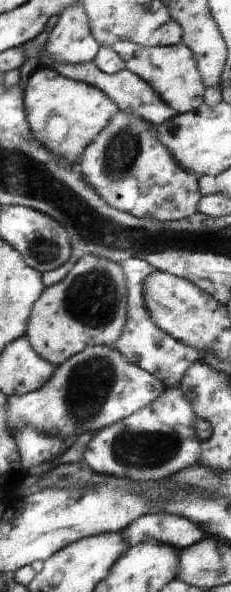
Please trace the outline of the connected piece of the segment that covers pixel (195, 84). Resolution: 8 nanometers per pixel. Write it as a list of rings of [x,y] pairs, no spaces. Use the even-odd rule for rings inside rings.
[[[188,45],[139,47],[125,66],[127,70],[148,81],[164,99],[164,103],[177,114],[196,111],[204,103],[206,86],[200,74],[199,62]]]

